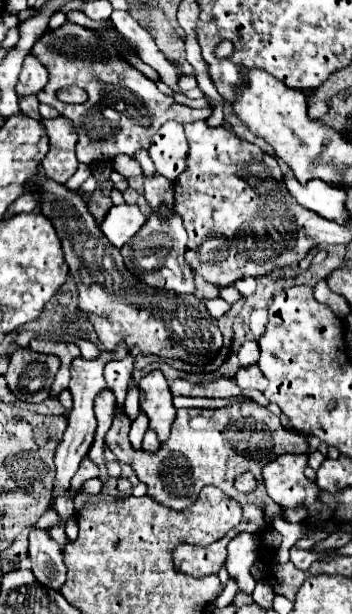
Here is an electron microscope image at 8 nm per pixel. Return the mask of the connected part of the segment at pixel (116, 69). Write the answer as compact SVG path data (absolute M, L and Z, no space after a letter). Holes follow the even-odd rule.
M64 22L60 28L54 28L54 30L48 28L30 50L30 54L36 56L38 62L42 62L42 66L48 70L48 76L50 76L48 84L36 96L38 96L40 104L54 106L60 112L60 116L70 118L74 122L76 132L78 132L76 152L78 152L80 162L92 164L92 162L100 162L100 160L112 160L116 154L132 156L138 148L150 146L152 136L158 132L158 128L166 120L180 120L184 124L184 122L194 122L194 120L206 120L212 114L212 108L194 110L184 104L178 104L172 96L162 94L150 78L146 78L142 72L138 72L134 66L130 66L126 60L122 60L120 54L112 46L106 46L106 50L102 50L100 44L102 44L102 38L98 32L92 32L74 22ZM72 84L80 86L88 92L88 100L84 104L62 104L54 96L56 90L60 90L64 86L72 86Z

